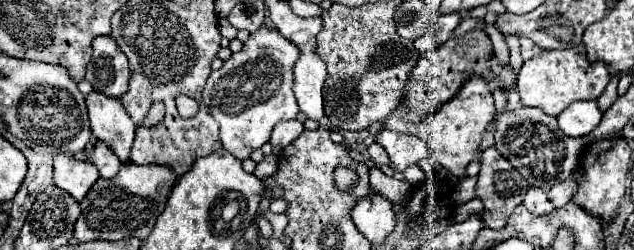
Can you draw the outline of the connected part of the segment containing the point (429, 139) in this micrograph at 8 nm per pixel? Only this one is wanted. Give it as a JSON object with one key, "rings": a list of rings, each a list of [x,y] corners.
{"rings":[[[470,77],[470,81],[466,81],[462,89],[458,89],[456,97],[452,97],[446,105],[440,105],[438,111],[426,117],[424,121],[418,121],[418,123],[406,121],[406,105],[400,103],[400,107],[394,113],[390,113],[388,119],[382,119],[380,123],[390,131],[418,135],[420,139],[428,143],[434,163],[442,165],[452,175],[464,177],[466,165],[478,157],[478,145],[480,145],[482,133],[486,131],[492,119],[494,119],[494,99],[492,99],[488,81],[484,77]]]}

